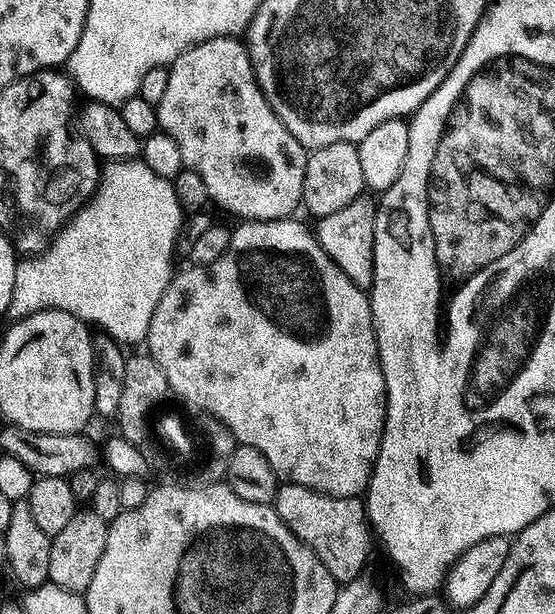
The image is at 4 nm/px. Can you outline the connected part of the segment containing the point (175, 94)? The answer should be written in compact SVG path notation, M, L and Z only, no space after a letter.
M230 35L214 37L179 55L168 67L166 94L157 106L156 116L160 122L159 130L178 145L185 168L202 177L209 200L222 210L237 215L237 220L286 219L295 212L292 211L295 207L301 206L309 152L294 138L290 129L282 125L266 101L262 89L256 84L248 48L239 38Z

